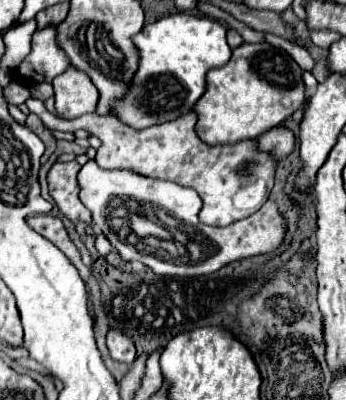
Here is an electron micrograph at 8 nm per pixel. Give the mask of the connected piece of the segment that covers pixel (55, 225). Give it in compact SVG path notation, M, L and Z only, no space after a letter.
M36 215L36 217L28 217L28 221L30 221L30 227L36 233L40 233L46 239L50 239L56 247L60 247L70 257L70 261L78 267L78 271L80 271L82 277L90 277L90 269L82 265L80 253L78 253L76 245L68 239L68 233L64 229L64 223L58 217L52 217L52 215Z

